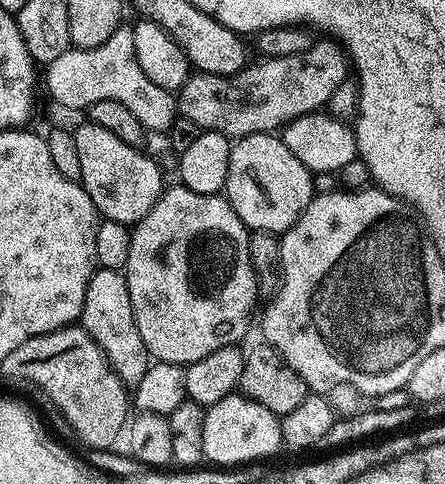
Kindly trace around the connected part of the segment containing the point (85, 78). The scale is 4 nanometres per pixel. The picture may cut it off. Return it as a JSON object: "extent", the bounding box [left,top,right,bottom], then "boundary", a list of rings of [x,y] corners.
{"extent":[44,26,179,133],"boundary":[[[120,26],[104,42],[95,48],[70,47],[60,58],[44,68],[44,88],[62,108],[82,108],[89,110],[96,102],[120,102],[128,106],[136,118],[144,125],[147,133],[169,133],[176,117],[179,115],[175,93],[160,90],[156,82],[148,79],[148,74],[140,70],[136,62],[136,46],[132,46],[132,31]]]}

